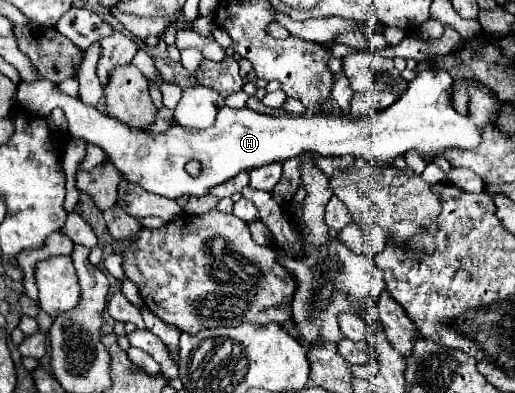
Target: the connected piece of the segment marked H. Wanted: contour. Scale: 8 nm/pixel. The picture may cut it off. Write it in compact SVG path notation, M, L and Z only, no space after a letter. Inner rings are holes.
M426 54L424 62L428 64L416 78L410 82L406 92L388 106L386 110L366 116L352 118L342 114L340 118L306 114L306 116L266 116L250 108L232 110L222 106L218 110L216 122L210 130L186 130L182 126L170 126L162 134L144 134L134 130L114 118L106 118L98 108L84 104L80 98L66 96L58 90L56 84L38 78L34 82L18 84L18 104L28 112L48 116L54 108L62 108L68 120L68 132L74 138L84 140L86 144L96 144L106 152L106 158L120 170L120 174L144 190L164 196L164 198L182 198L182 196L204 196L210 188L234 178L242 170L252 170L254 166L266 166L276 160L288 160L302 156L306 152L318 156L362 156L366 160L388 162L398 156L404 156L410 148L420 150L428 158L446 148L474 148L480 142L480 126L494 122L498 116L498 104L488 90L474 86L470 90L472 102L468 114L458 114L450 102L450 74L438 68L436 54ZM198 160L202 164L200 176L190 176L186 164Z

